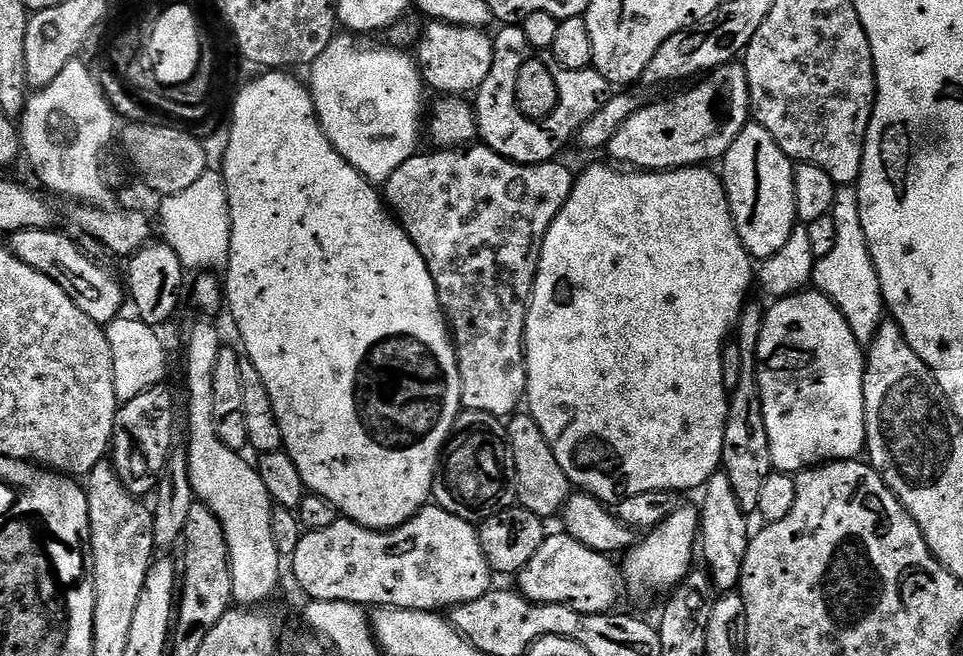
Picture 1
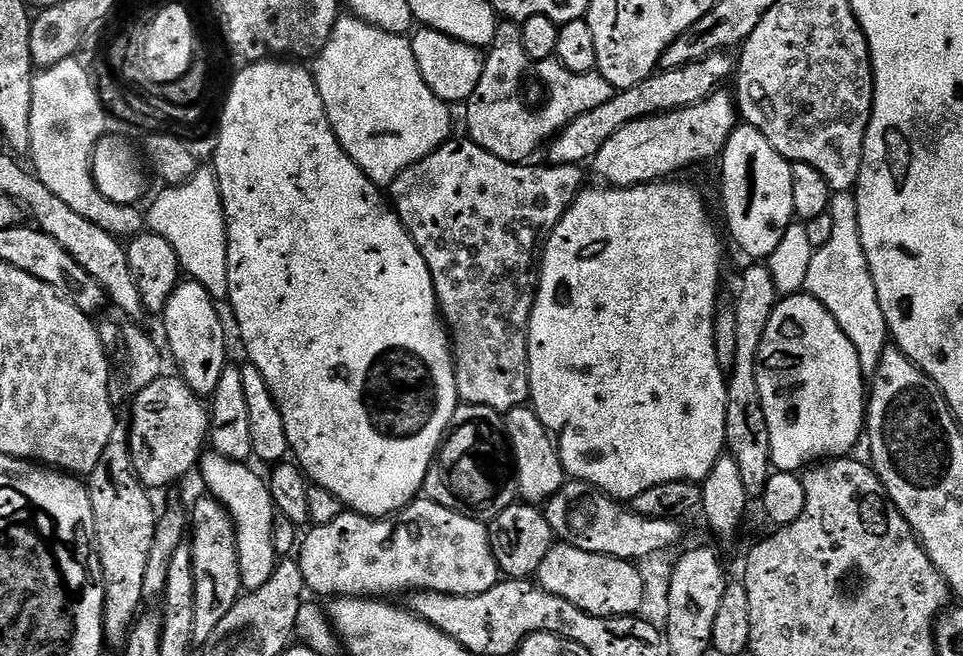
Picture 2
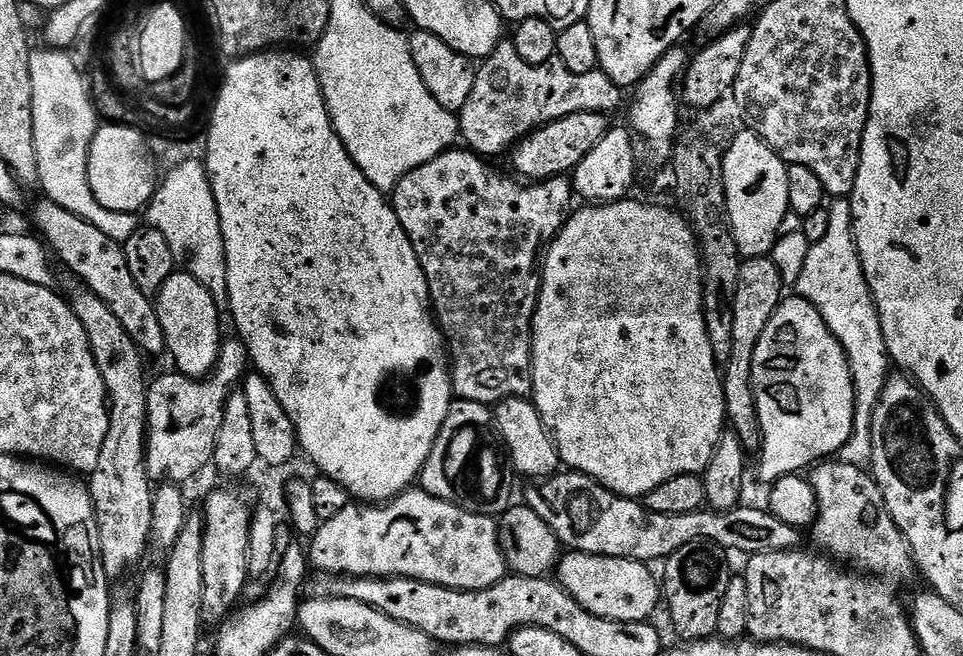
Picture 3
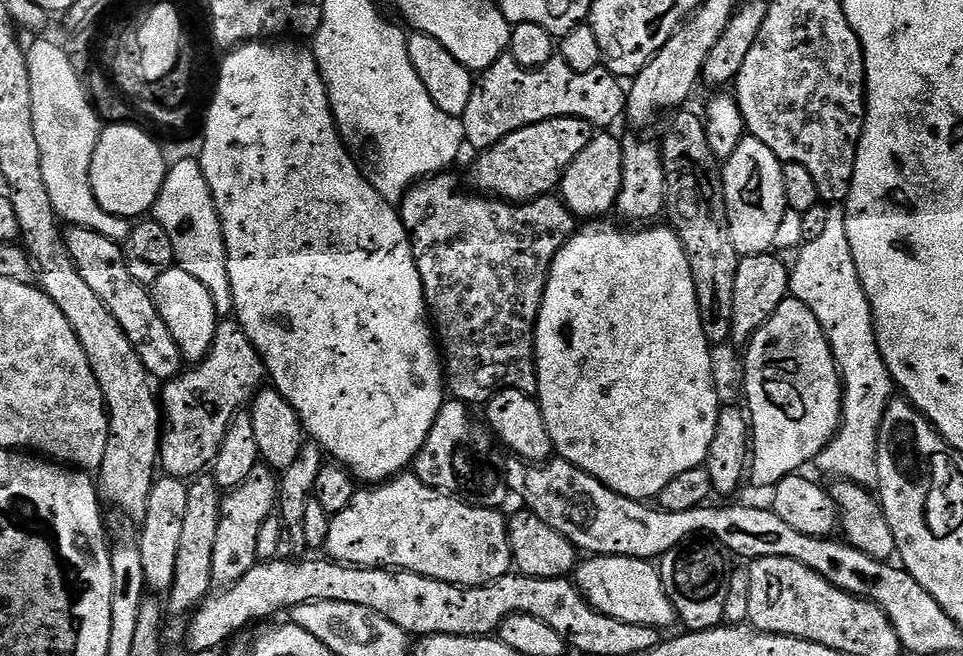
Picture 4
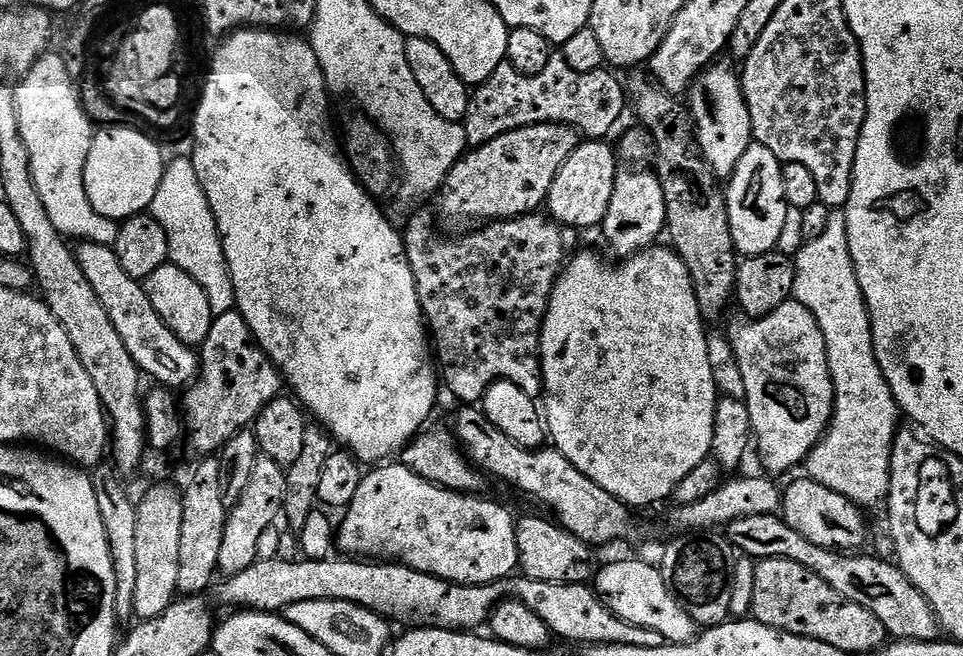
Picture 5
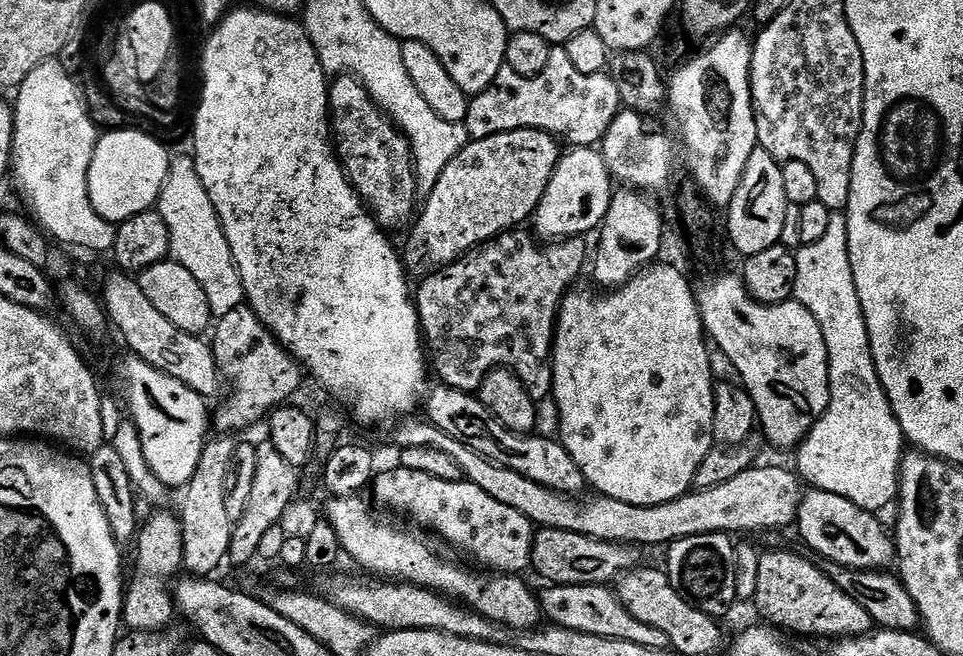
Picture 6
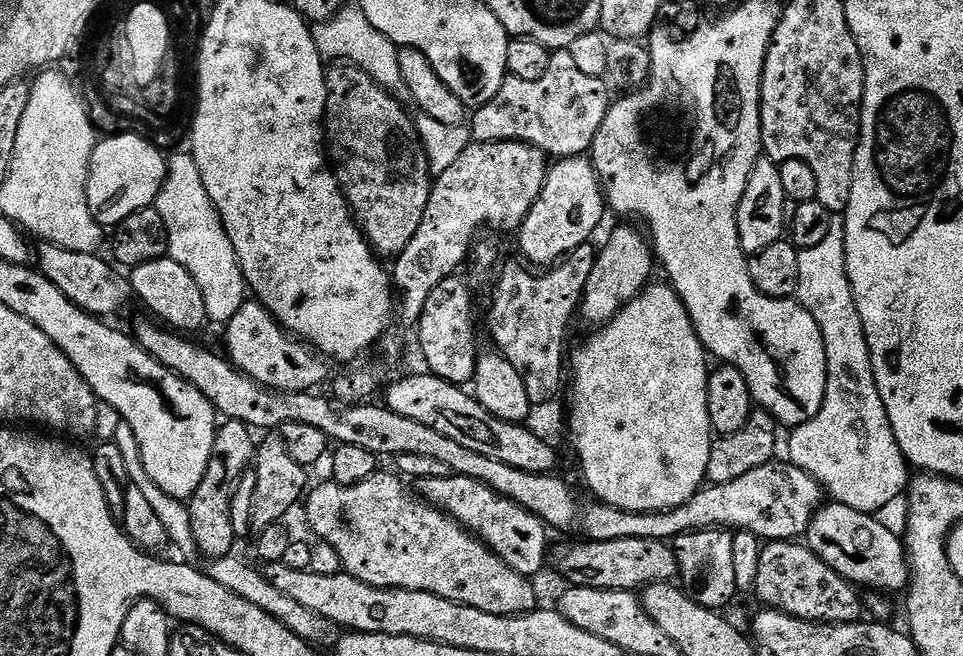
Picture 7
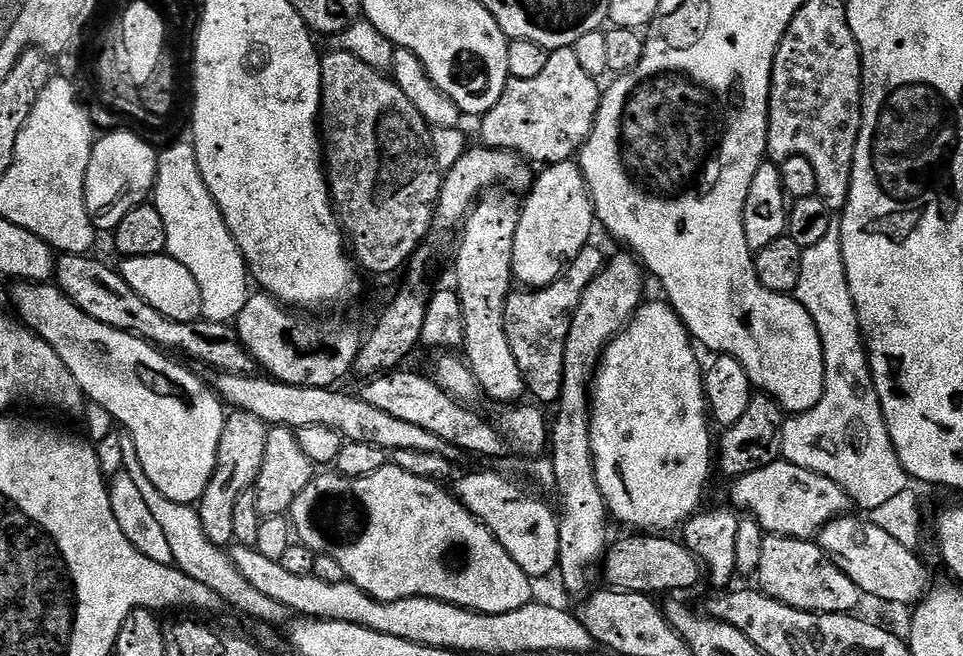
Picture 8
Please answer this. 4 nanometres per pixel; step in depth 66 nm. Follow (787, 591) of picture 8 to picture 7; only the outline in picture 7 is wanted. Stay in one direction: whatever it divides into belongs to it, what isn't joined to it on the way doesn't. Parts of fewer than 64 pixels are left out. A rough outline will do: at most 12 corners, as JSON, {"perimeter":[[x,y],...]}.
{"perimeter":[[804,542],[760,549],[754,596],[800,620],[855,624],[862,600]]}

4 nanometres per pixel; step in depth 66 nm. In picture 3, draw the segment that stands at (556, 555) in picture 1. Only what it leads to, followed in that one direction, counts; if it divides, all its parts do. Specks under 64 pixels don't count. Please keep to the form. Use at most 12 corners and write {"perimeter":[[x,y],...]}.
{"perimeter":[[565,551],[555,579],[590,614],[653,619],[662,584],[643,560]]}

